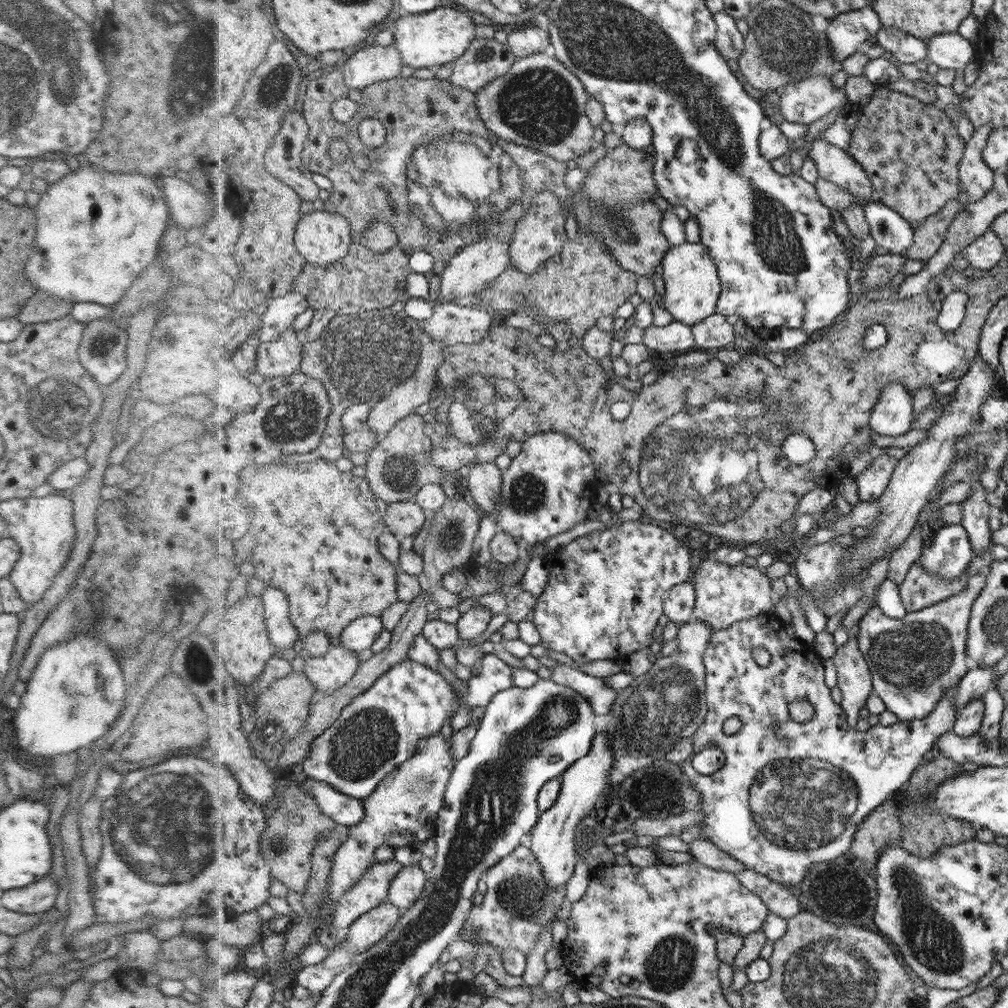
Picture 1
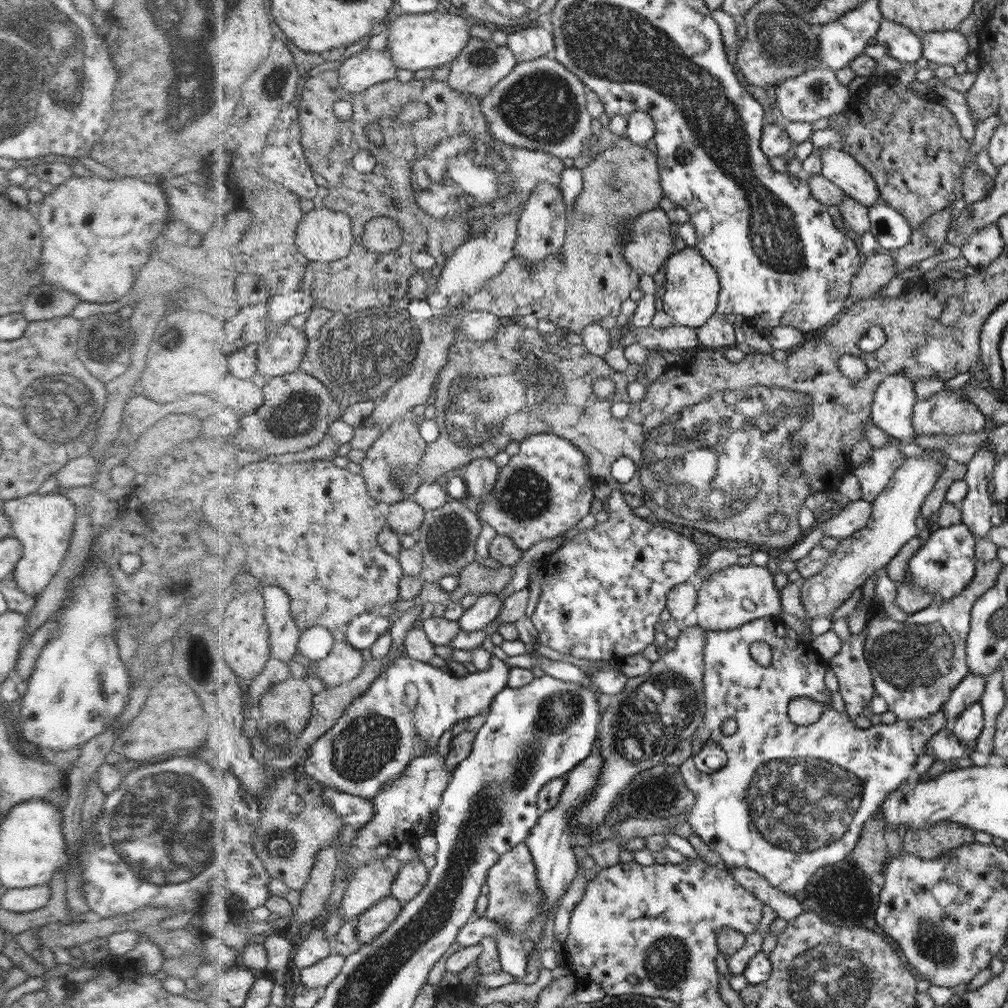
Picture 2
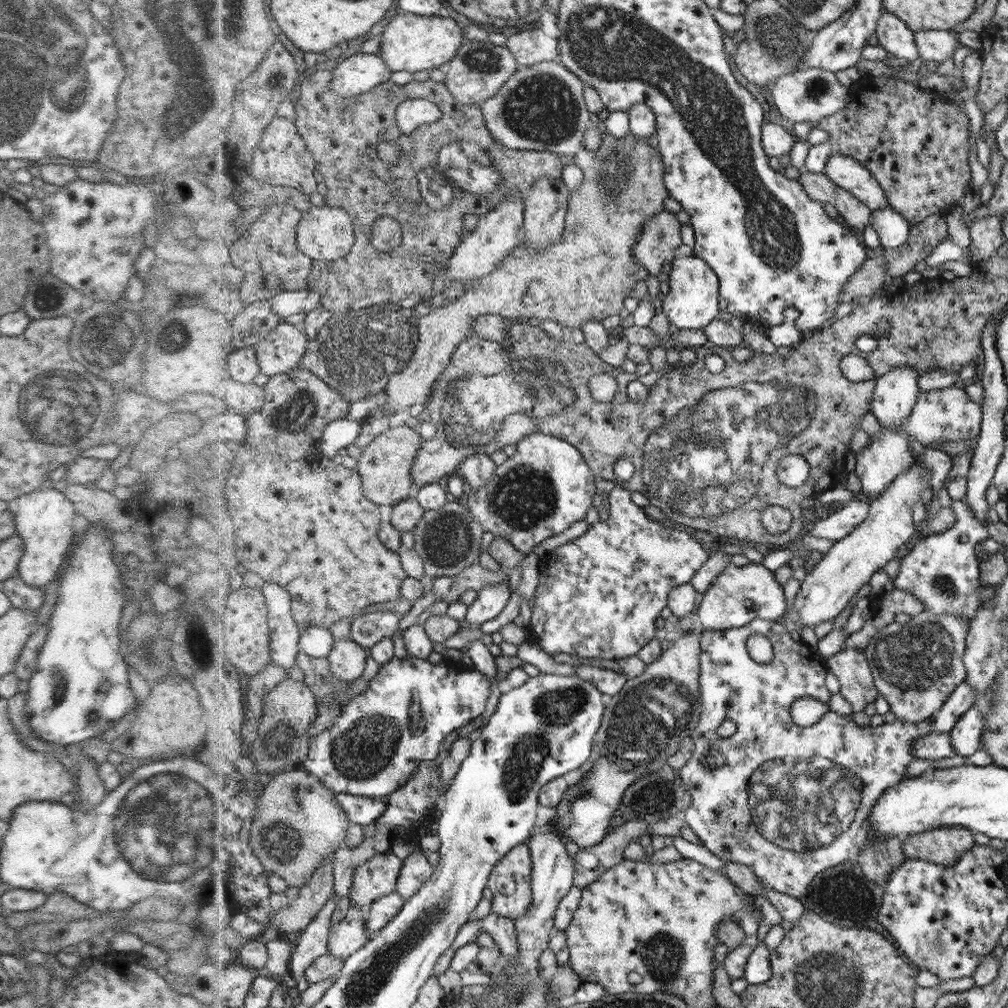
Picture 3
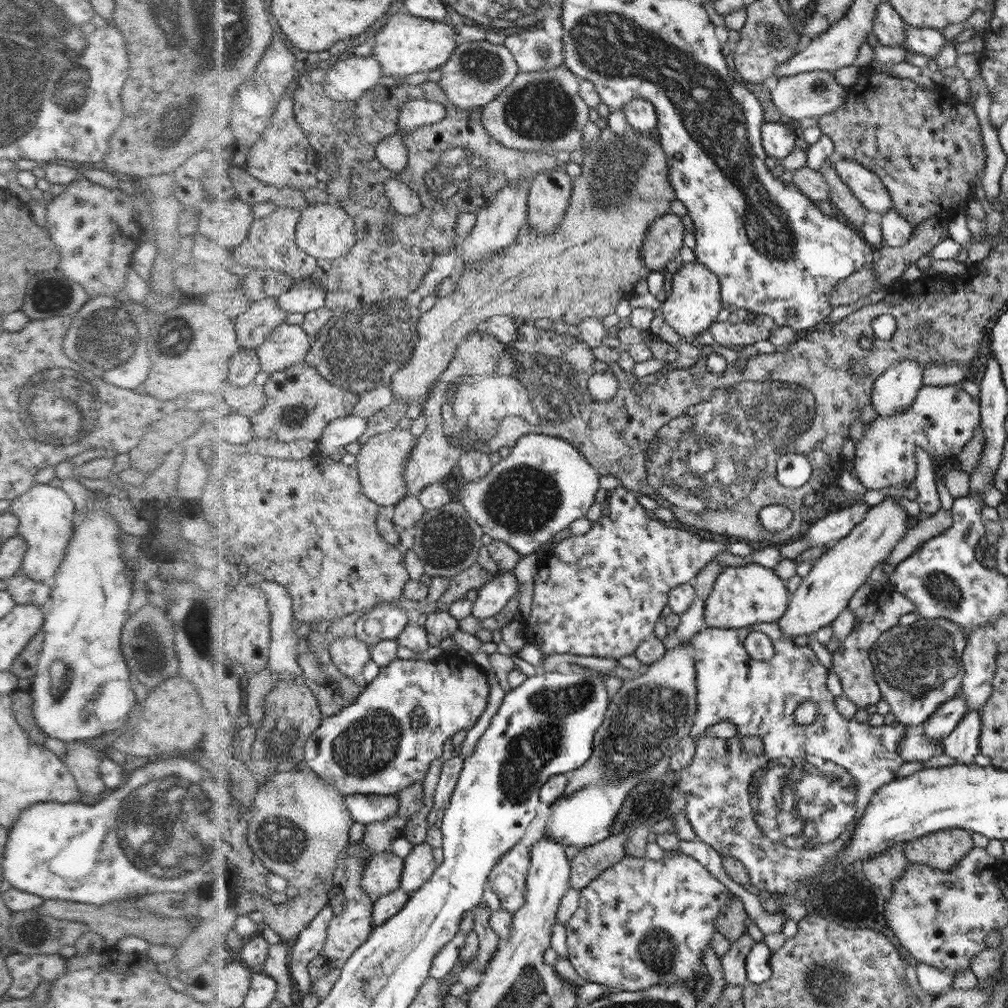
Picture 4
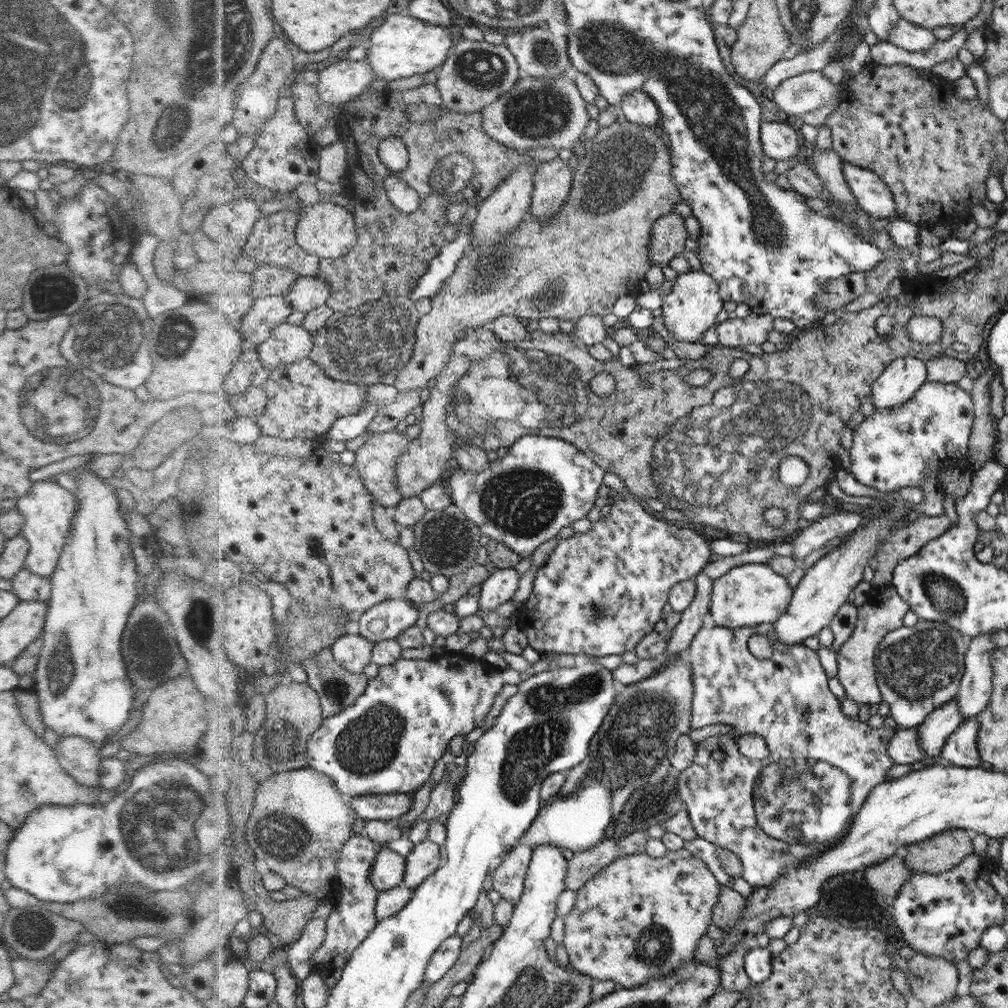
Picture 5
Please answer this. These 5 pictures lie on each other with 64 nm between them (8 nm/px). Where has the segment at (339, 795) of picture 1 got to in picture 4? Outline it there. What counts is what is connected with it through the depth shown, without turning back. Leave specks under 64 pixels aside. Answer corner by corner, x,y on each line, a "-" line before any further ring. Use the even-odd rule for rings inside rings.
398,794
382,795
349,795
348,809
354,815
356,823
366,824
381,822
398,817
401,800

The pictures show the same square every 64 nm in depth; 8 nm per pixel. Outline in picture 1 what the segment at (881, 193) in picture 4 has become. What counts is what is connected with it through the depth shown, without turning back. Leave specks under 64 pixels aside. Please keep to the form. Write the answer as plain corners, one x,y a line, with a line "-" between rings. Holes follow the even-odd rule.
817,137
812,142
807,158
814,162
820,178
844,187
866,202
875,199
869,175
848,151
840,150
840,147
834,146
830,141

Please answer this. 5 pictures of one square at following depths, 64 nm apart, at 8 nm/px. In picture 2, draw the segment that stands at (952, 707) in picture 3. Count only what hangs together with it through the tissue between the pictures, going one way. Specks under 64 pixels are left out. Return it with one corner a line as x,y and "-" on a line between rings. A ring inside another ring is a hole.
969,673
961,684
953,690
952,696
944,704
945,717
947,724
952,726
952,722
956,721
958,716
966,710
970,705
978,703
979,699
986,688
987,679
982,675

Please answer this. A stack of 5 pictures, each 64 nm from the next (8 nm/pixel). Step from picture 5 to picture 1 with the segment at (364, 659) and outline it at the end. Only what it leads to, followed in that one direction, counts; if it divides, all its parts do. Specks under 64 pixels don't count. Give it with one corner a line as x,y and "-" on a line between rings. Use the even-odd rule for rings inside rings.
341,644
332,646
326,656
310,656
306,660
304,673
315,682
317,690
332,693
348,685
361,666
358,652

